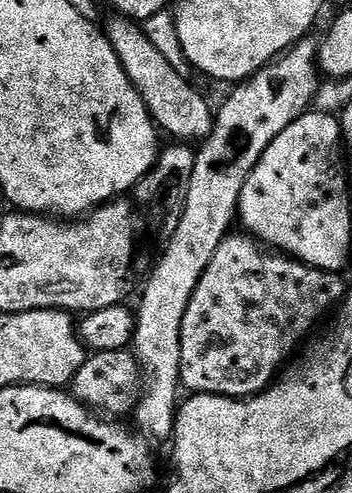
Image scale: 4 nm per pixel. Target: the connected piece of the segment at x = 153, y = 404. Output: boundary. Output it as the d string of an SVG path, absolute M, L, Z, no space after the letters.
M313 38L301 40L294 44L287 52L282 52L276 60L272 60L267 66L263 66L247 80L242 80L236 85L237 88L225 100L222 108L218 107L215 112L215 123L213 133L209 139L200 145L197 152L194 172L187 179L185 189L185 205L183 214L179 218L179 226L175 226L173 232L168 233L169 245L161 256L161 261L153 268L149 281L145 284L145 293L141 296L141 305L136 305L135 315L137 317L137 329L133 332L132 351L138 360L148 384L144 389L141 401L137 403L135 417L136 427L142 433L150 432L157 440L168 441L173 435L175 418L179 407L179 395L177 388L181 384L181 331L183 330L183 314L187 314L187 306L191 302L191 294L195 294L195 286L199 286L199 278L203 278L203 270L215 258L215 250L224 242L226 236L230 235L229 223L236 221L241 206L241 195L243 186L255 170L259 158L295 122L299 117L310 111L313 99L318 99L319 84L317 88L318 67L318 41Z

